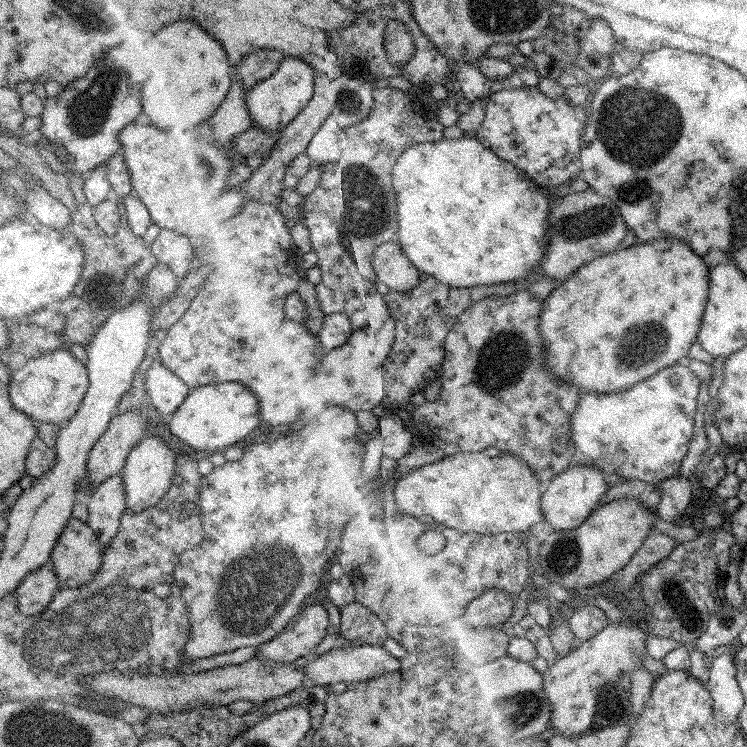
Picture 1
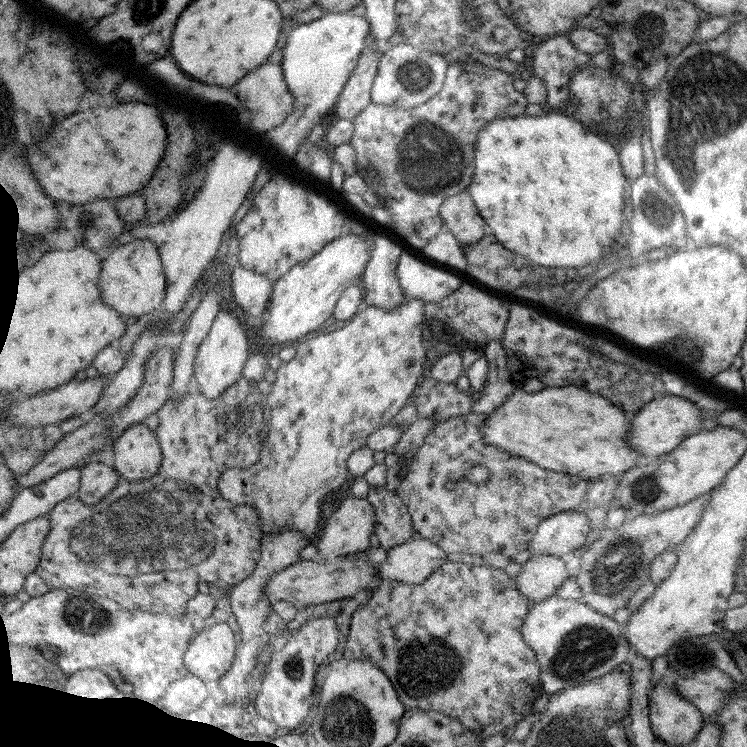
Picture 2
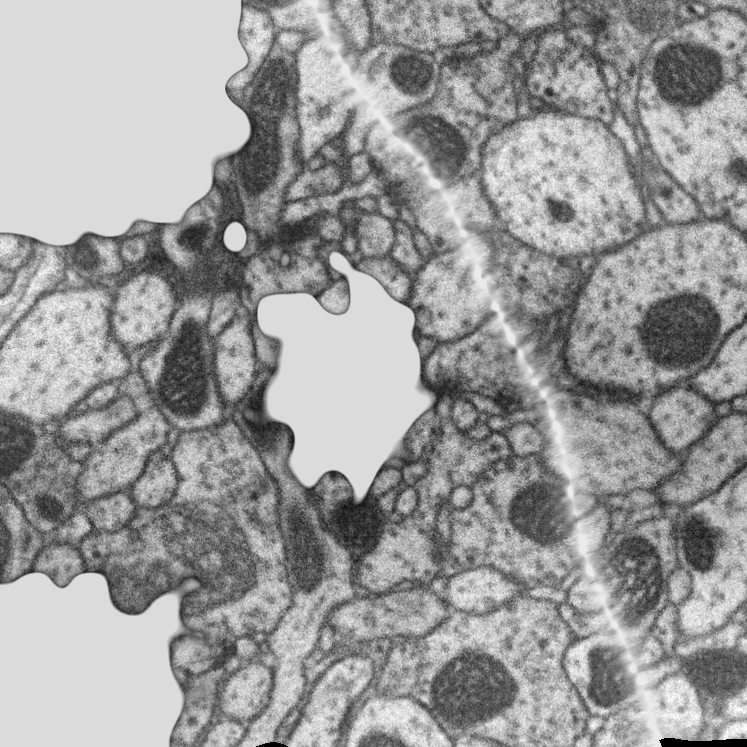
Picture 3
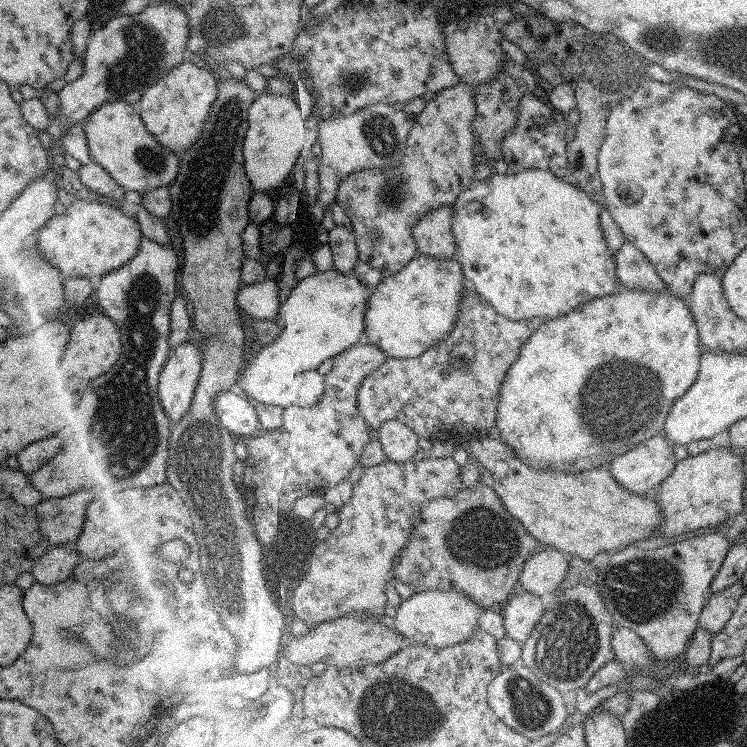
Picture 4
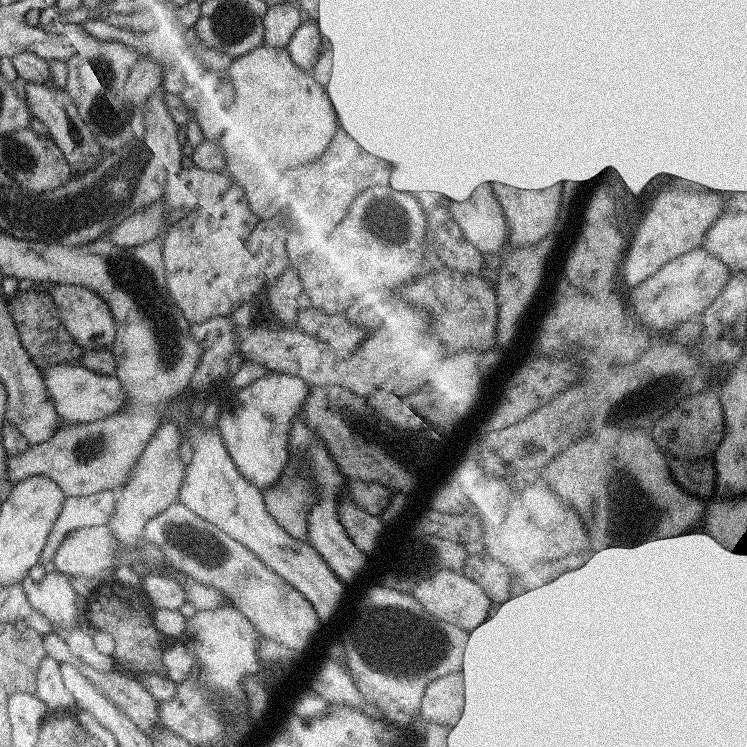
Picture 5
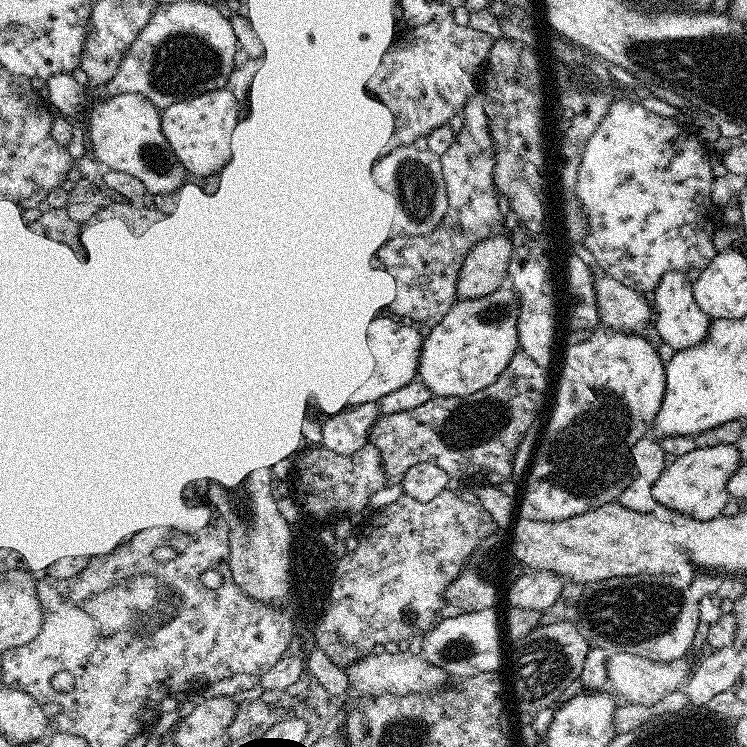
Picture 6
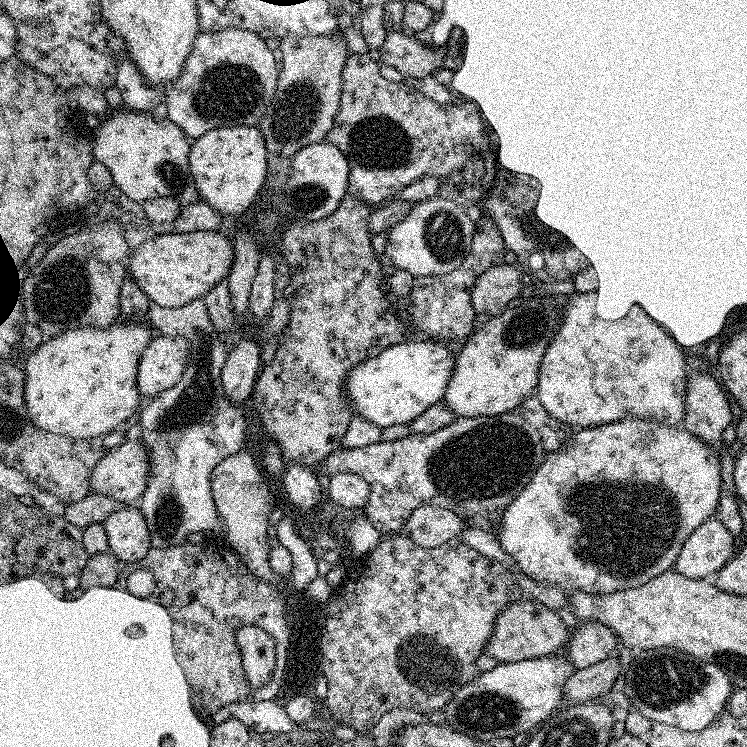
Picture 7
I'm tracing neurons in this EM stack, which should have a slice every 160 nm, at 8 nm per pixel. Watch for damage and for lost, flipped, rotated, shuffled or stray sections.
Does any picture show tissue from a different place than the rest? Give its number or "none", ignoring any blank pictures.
5

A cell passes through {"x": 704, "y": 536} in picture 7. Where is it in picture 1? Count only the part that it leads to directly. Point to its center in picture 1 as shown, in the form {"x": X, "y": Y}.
{"x": 574, "y": 495}

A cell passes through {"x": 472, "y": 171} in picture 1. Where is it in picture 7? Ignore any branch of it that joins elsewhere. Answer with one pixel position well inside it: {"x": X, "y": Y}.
{"x": 612, "y": 361}

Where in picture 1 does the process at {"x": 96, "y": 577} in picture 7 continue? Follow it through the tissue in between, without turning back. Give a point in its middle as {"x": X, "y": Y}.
{"x": 37, "y": 593}

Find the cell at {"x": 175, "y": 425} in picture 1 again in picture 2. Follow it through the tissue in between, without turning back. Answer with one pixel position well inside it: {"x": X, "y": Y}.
{"x": 308, "y": 297}

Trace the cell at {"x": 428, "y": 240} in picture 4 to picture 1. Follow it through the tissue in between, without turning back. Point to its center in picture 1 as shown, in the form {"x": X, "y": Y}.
{"x": 395, "y": 272}

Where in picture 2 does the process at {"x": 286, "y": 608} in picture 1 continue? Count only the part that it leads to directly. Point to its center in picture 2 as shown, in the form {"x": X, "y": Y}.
{"x": 328, "y": 400}

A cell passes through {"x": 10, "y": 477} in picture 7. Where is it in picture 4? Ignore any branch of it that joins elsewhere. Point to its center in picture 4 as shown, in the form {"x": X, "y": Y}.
{"x": 32, "y": 459}

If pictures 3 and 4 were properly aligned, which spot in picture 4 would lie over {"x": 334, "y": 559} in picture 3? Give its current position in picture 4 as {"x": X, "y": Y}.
{"x": 263, "y": 612}

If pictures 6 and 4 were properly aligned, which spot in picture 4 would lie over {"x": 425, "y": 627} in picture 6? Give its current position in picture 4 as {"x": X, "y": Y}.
{"x": 410, "y": 601}

